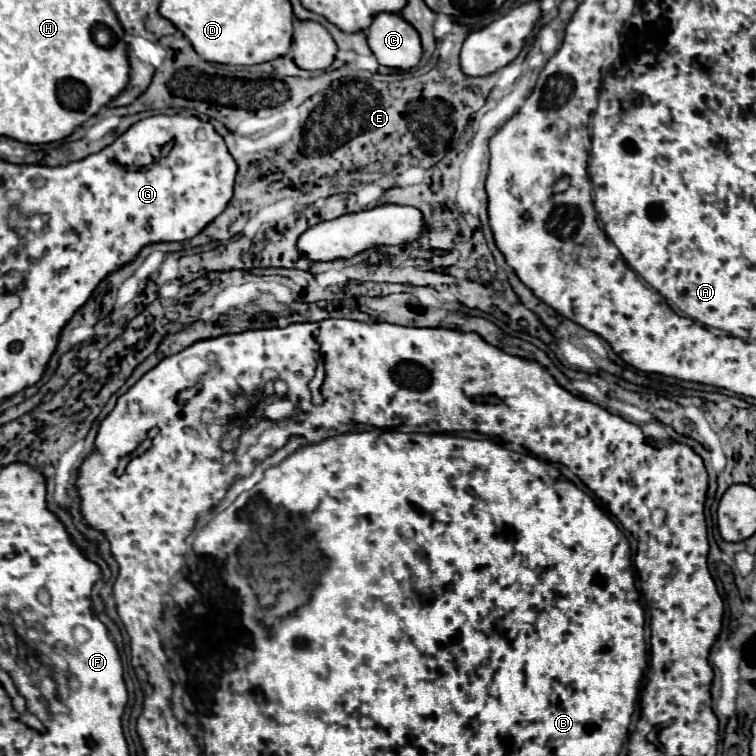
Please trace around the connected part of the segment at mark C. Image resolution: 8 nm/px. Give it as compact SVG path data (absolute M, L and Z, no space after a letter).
M377 14L365 34L379 64L397 70L409 70L419 64L423 54L419 34L399 14Z

